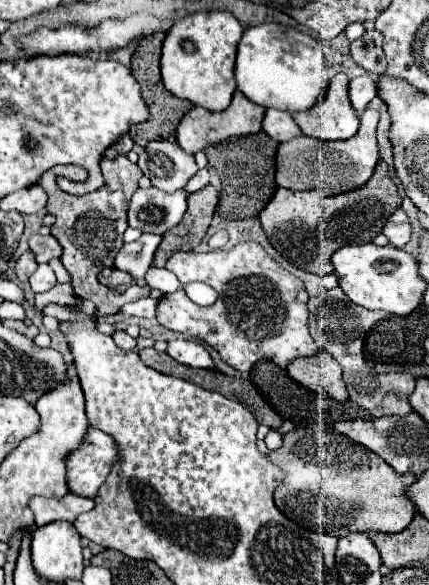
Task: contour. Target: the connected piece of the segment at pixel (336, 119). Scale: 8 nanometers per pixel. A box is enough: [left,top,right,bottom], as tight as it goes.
[294,73,360,141]

